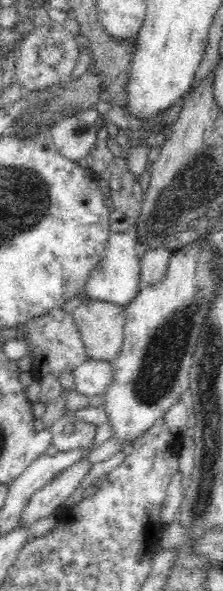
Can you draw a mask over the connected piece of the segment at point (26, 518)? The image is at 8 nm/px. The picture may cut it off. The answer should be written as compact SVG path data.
M83 457L62 470L58 478L54 478L34 492L20 514L20 526L30 528L37 520L52 516L57 508L65 505L69 495L80 485L90 468L88 457Z

